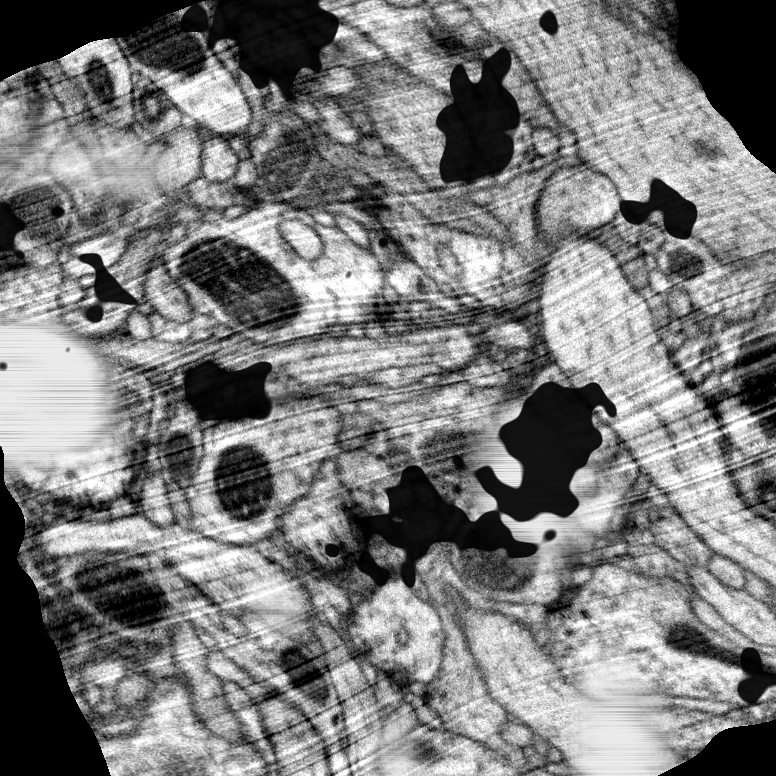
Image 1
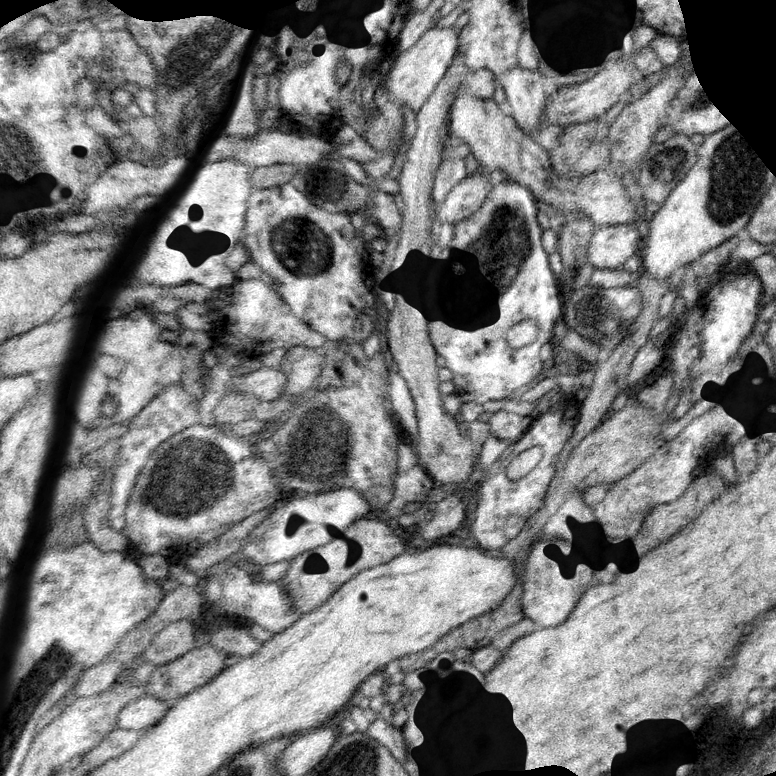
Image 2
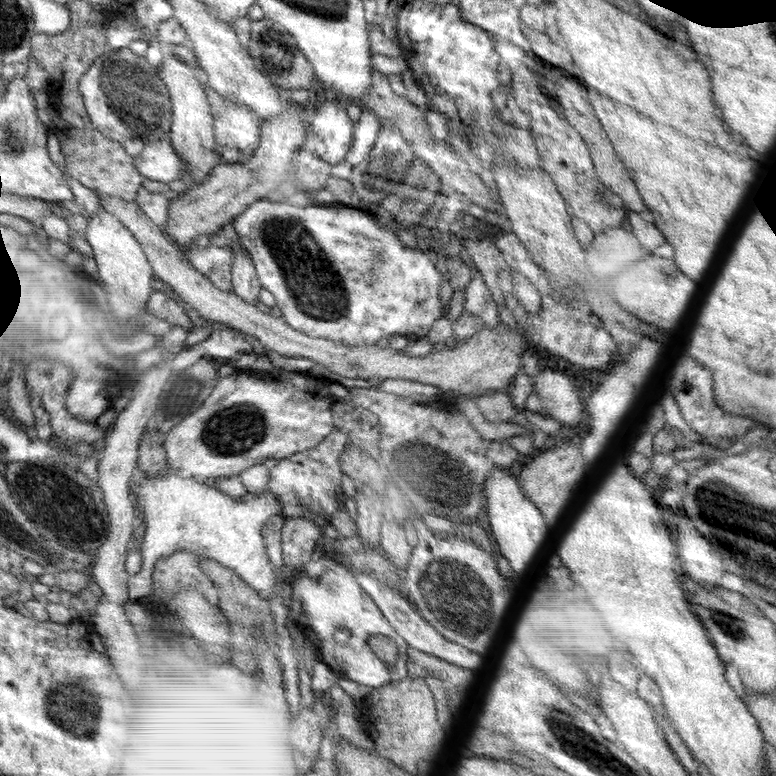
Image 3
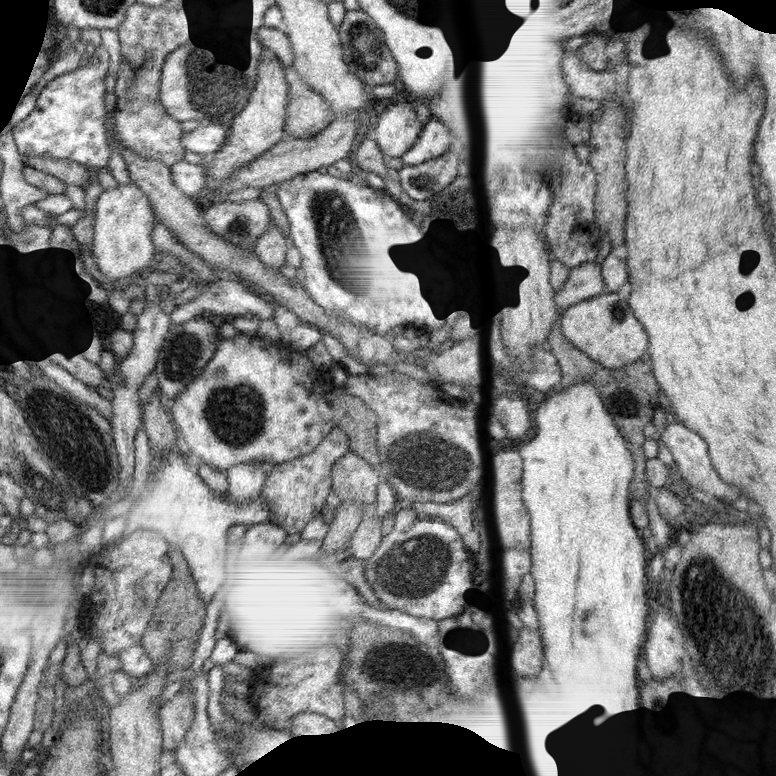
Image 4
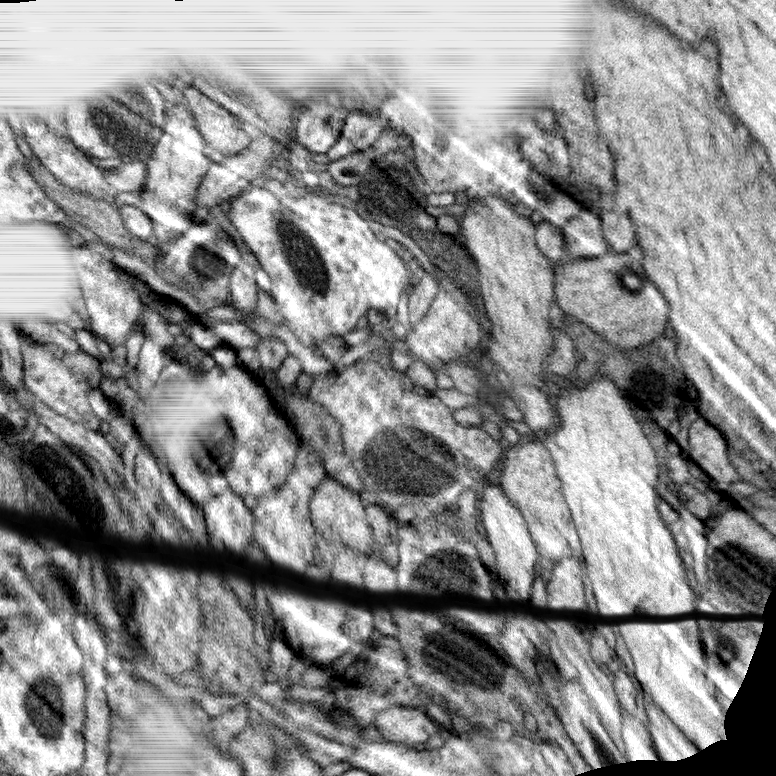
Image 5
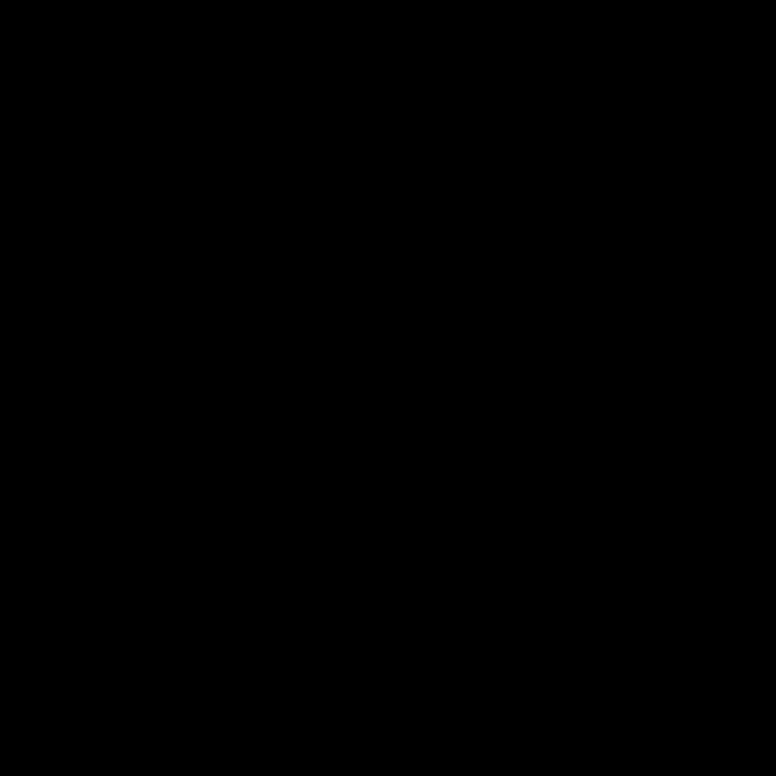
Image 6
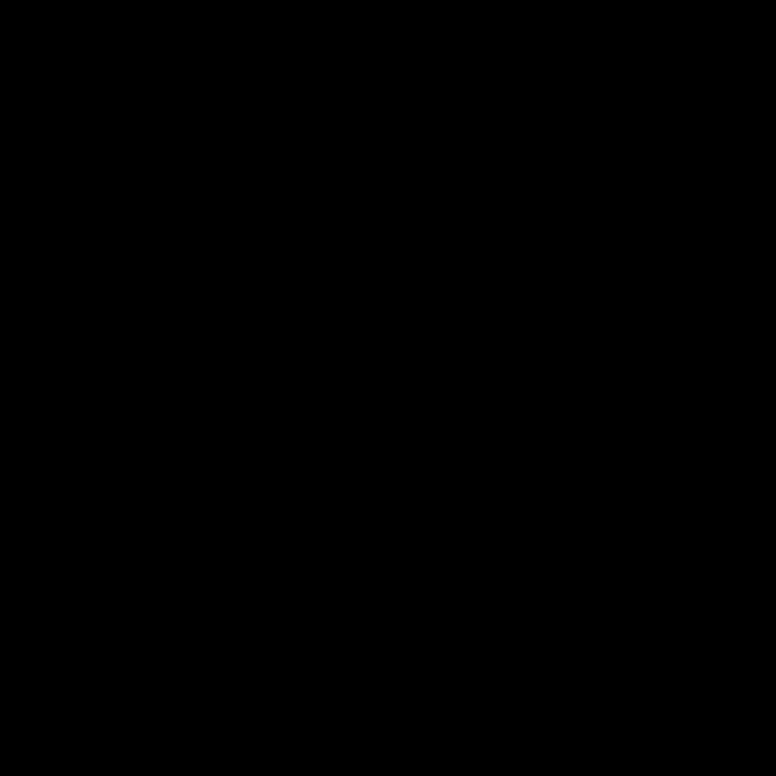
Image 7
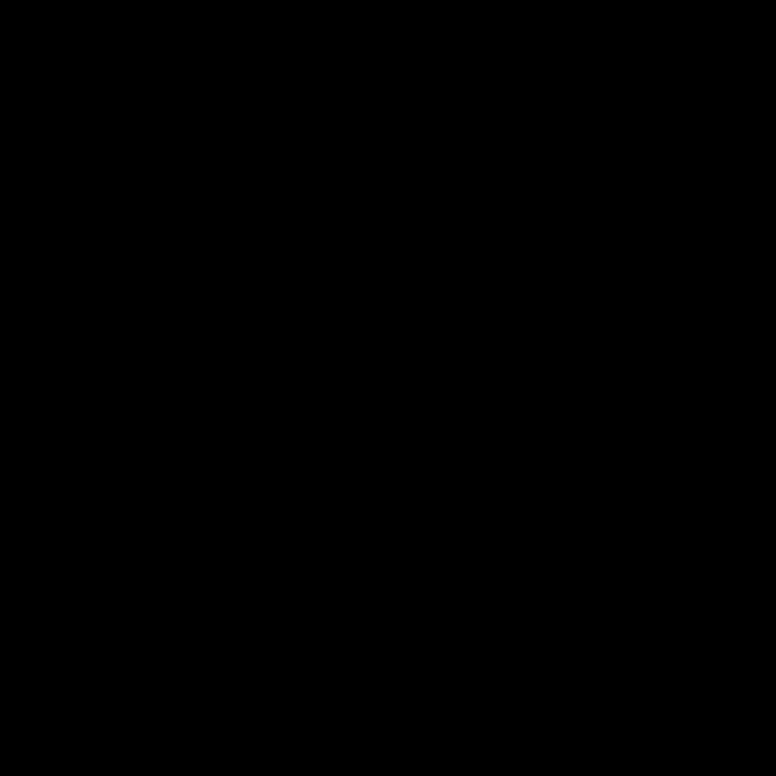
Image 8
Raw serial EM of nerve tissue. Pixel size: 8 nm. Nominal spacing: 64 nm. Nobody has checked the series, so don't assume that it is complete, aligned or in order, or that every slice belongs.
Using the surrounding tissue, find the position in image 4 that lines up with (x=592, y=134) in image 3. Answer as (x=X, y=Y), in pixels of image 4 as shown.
(x=612, y=172)

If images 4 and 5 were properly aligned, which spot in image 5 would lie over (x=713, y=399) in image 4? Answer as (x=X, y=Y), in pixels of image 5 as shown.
(x=740, y=381)

